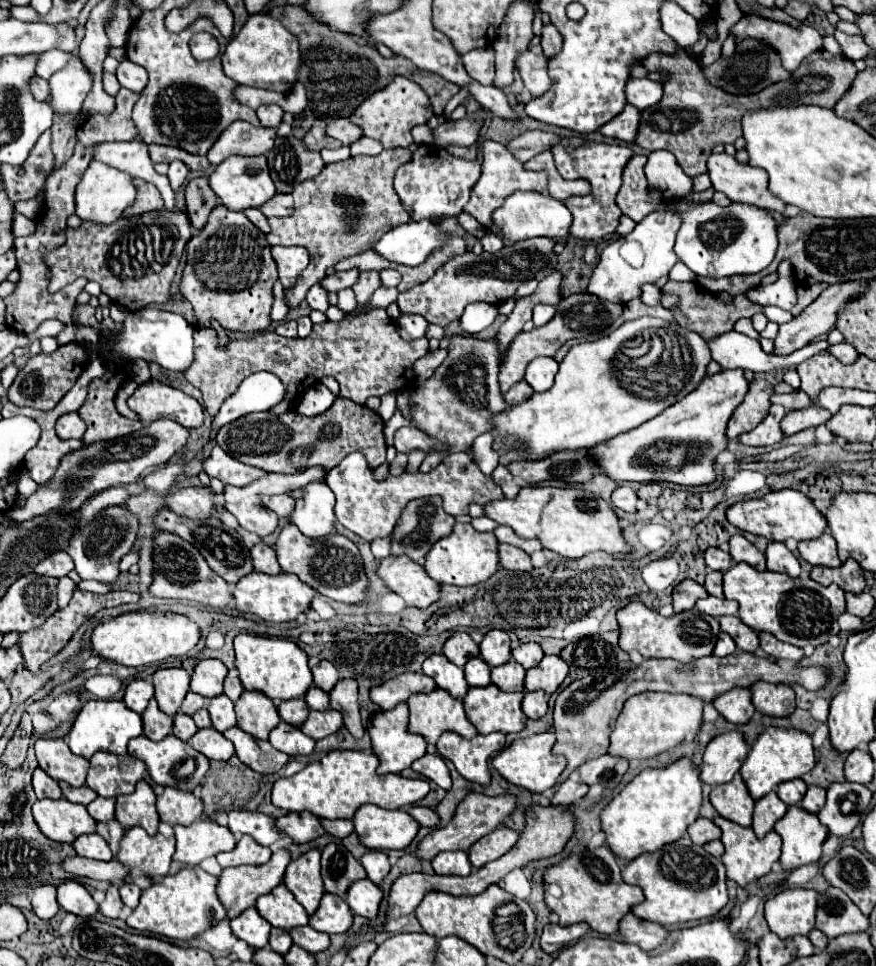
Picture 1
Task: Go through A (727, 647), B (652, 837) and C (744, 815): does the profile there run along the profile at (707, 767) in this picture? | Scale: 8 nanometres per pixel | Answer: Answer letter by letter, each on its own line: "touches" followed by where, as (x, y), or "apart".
A: apart
B: touches (700, 775)
C: touches (726, 781)

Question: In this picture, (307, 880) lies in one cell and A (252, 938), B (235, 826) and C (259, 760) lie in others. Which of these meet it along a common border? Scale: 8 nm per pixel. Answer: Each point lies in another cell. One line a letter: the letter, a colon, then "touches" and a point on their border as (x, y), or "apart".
A: apart
B: apart
C: apart

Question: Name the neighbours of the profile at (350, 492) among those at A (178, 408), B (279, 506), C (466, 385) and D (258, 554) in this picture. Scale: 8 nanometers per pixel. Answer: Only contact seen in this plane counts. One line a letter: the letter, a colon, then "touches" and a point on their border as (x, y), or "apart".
A: apart
B: apart
C: touches (442, 460)
D: apart

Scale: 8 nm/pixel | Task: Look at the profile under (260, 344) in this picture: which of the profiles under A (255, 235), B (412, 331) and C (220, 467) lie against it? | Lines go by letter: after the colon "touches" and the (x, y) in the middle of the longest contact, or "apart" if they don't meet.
A: touches (203, 325)
B: touches (403, 337)
C: apart

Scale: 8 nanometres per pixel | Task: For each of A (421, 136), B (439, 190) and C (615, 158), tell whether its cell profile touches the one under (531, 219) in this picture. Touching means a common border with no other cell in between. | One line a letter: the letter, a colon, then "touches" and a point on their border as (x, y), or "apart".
A: apart
B: apart
C: touches (571, 216)

